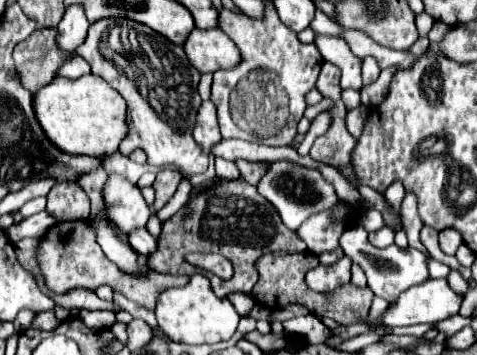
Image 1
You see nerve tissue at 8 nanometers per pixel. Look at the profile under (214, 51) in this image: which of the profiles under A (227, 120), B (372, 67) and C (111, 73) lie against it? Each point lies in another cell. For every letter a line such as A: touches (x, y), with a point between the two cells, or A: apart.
A: touches (236, 47)
B: apart
C: touches (190, 62)

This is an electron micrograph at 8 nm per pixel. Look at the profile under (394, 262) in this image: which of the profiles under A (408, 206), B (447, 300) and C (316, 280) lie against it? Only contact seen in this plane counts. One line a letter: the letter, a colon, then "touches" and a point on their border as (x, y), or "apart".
A: touches (419, 250)
B: touches (408, 289)
C: touches (349, 258)

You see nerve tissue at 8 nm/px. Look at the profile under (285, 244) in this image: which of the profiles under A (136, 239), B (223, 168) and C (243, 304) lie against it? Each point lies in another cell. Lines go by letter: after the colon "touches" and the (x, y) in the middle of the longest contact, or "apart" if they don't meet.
A: touches (156, 250)
B: touches (231, 179)
C: touches (240, 292)

